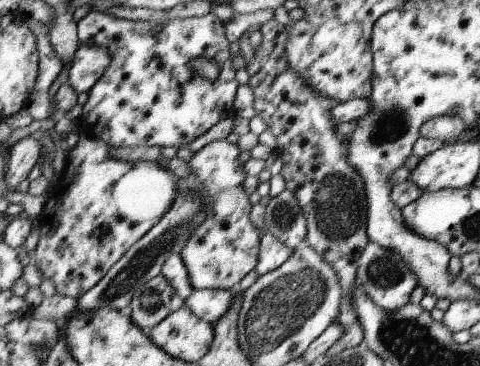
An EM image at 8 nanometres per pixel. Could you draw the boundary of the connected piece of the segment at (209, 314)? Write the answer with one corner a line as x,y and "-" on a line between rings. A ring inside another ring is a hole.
199,289
194,290
185,299
184,305
201,320
214,325
233,302
233,289

